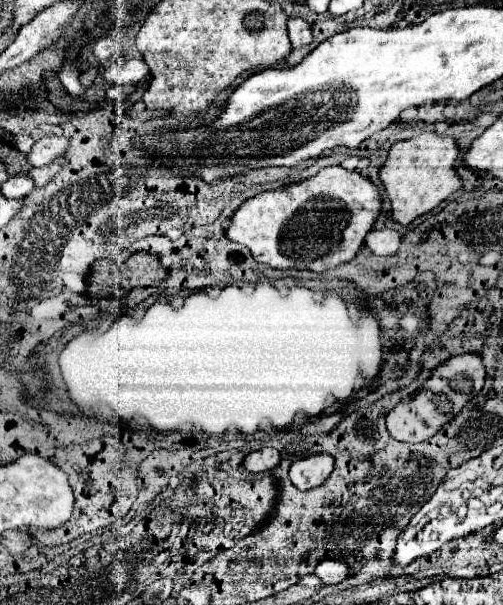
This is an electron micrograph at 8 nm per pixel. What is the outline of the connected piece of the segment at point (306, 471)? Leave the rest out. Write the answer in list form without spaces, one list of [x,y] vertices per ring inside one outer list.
[[[319,453],[295,461],[289,469],[289,477],[297,489],[309,491],[323,485],[323,481],[331,475],[331,471],[333,471],[333,457],[329,453]]]

